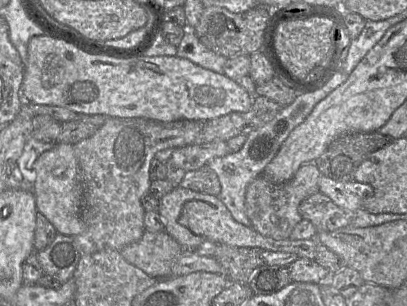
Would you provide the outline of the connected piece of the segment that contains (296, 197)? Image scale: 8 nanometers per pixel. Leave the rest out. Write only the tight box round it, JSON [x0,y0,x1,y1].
[245,163,321,240]

